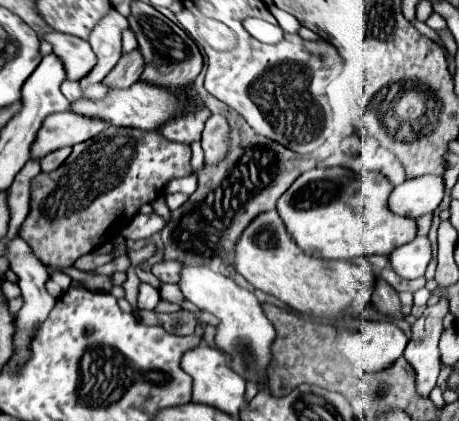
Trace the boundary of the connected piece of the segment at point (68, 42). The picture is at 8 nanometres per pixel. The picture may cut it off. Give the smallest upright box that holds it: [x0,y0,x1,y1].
[44,32,98,82]

